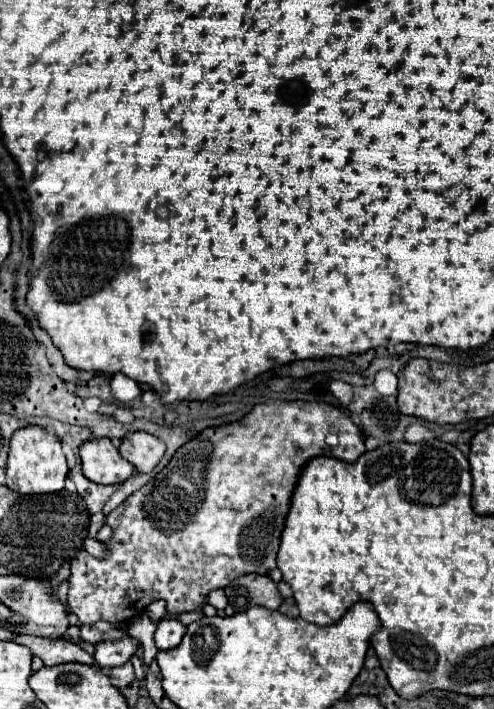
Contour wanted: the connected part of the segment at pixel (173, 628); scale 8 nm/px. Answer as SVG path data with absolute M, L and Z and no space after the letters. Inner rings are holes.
M164 618L158 628L156 628L156 646L158 650L168 650L174 648L182 642L182 636L186 632L186 626L182 626L182 622L178 618Z

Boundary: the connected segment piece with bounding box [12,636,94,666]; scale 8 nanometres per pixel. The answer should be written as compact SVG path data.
M16 636L12 642L30 648L30 652L42 658L44 666L56 666L66 662L80 662L80 664L94 664L94 658L84 652L78 644L66 642L64 638L50 640L50 638L32 638L32 636Z

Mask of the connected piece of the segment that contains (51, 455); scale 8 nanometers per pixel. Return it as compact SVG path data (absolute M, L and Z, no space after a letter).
M26 426L16 430L10 440L10 454L6 466L6 486L18 494L52 494L64 490L64 482L68 476L66 456L62 452L62 444L56 436L52 436L46 428Z

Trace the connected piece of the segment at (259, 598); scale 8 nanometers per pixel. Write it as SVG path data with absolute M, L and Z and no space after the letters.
M246 574L234 580L226 588L226 596L234 612L244 612L252 606L264 606L268 610L278 610L282 604L282 596L272 582L270 576L258 576L258 574Z

